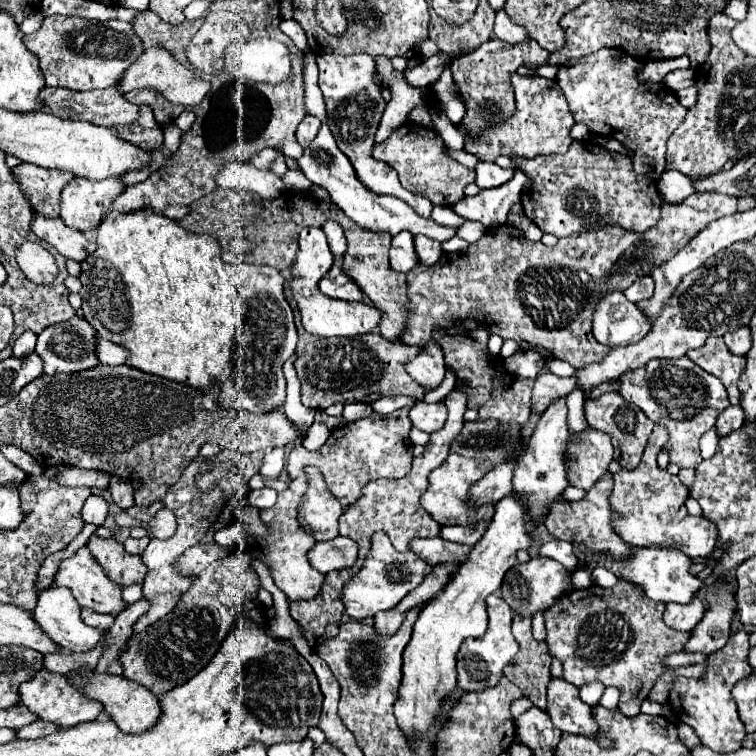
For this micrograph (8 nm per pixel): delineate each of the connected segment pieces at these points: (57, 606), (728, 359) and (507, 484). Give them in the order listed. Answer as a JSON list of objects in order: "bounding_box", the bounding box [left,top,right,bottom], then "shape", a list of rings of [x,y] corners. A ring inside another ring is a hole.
[{"bounding_box":[34,587,104,653],"shape":[[[48,587],[48,589],[40,591],[38,593],[38,605],[34,609],[34,621],[60,647],[76,651],[76,653],[90,651],[90,649],[94,649],[98,645],[98,641],[102,639],[104,633],[100,629],[88,627],[88,625],[82,623],[82,619],[80,619],[80,607],[78,607],[76,599],[70,593],[64,593],[64,591],[68,591],[68,589],[66,587]]]},{"bounding_box":[688,337,744,405],"shape":[[[710,337],[704,347],[688,351],[688,357],[706,373],[718,377],[728,391],[730,403],[740,405],[740,391],[736,383],[744,371],[744,357],[732,355],[720,337]]]},{"bounding_box":[472,459,516,503],"shape":[[[508,459],[508,463],[500,463],[500,467],[492,467],[482,479],[472,485],[472,499],[476,503],[498,503],[504,495],[512,493],[512,471],[516,459]]]}]

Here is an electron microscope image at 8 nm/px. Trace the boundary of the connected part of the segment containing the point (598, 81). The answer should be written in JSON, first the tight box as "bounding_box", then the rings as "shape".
{"bounding_box":[556,47,688,181],"shape":[[[602,47],[586,57],[566,61],[556,75],[556,83],[566,95],[576,123],[586,123],[590,131],[602,131],[604,135],[618,139],[620,145],[632,153],[632,169],[656,181],[664,171],[666,141],[684,121],[688,109],[678,103],[676,93],[666,85],[650,81],[640,83],[636,73],[642,67],[644,63],[626,57],[624,51]]]}

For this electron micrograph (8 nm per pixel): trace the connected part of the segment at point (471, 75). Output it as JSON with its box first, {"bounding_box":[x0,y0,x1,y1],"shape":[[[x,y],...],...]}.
{"bounding_box":[450,39,548,135],"shape":[[[528,39],[528,43],[504,43],[504,41],[488,41],[482,43],[476,51],[466,53],[450,63],[454,81],[460,87],[464,105],[466,105],[466,117],[464,117],[464,129],[468,135],[474,135],[476,131],[492,125],[494,121],[502,121],[512,117],[514,113],[514,91],[510,75],[516,73],[516,69],[522,63],[536,63],[544,65],[548,59],[548,51],[544,51],[534,39]]]}

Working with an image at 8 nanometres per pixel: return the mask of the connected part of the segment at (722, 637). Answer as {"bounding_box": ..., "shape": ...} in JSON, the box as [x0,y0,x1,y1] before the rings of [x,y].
{"bounding_box":[684,577,736,657],"shape":[[[724,577],[720,585],[706,589],[706,613],[684,645],[686,653],[704,653],[708,657],[726,645],[730,639],[732,617],[736,613],[734,595],[734,587]]]}

